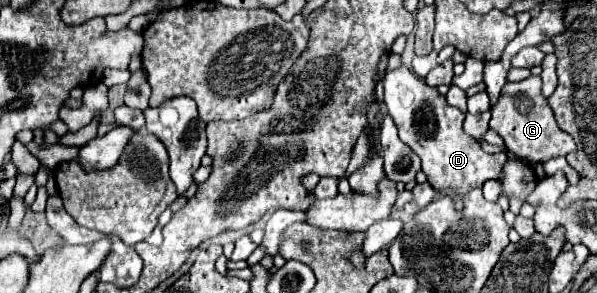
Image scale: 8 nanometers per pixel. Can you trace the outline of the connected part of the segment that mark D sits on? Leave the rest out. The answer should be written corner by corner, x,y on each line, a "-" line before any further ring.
401,65
397,71
389,71
383,77
385,85
385,105
393,117
399,139
419,155
423,163
423,173
429,177
429,183
441,193
467,193
475,187
481,187
487,179
501,179
501,167
507,161
505,153
485,153
477,141
463,133
463,119
457,107
447,105
445,97
437,93
435,87
429,87
423,79
413,75
407,67

